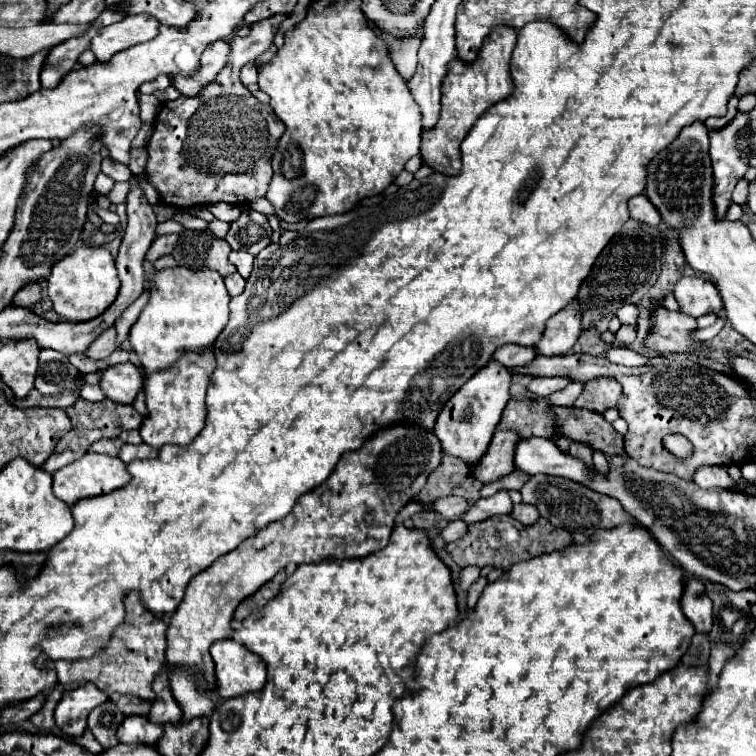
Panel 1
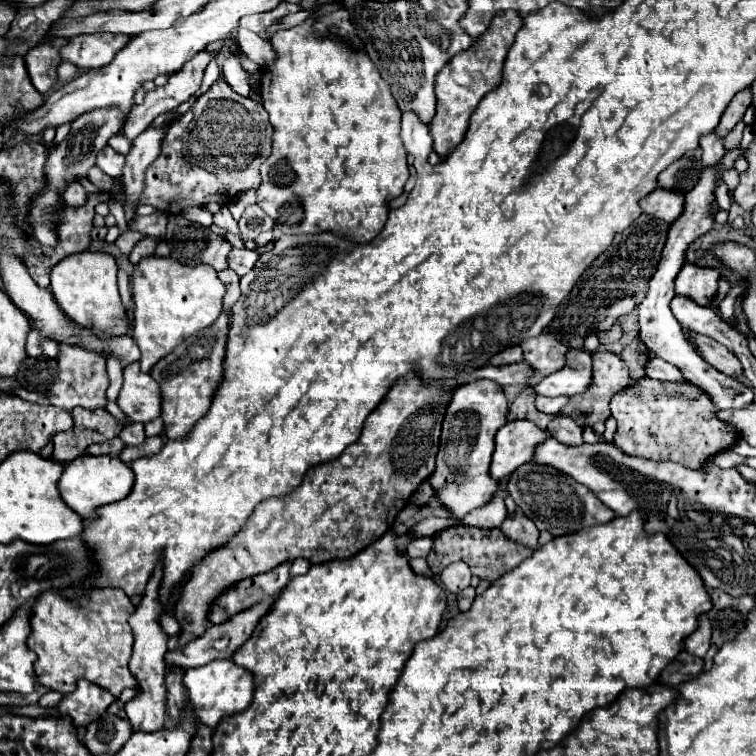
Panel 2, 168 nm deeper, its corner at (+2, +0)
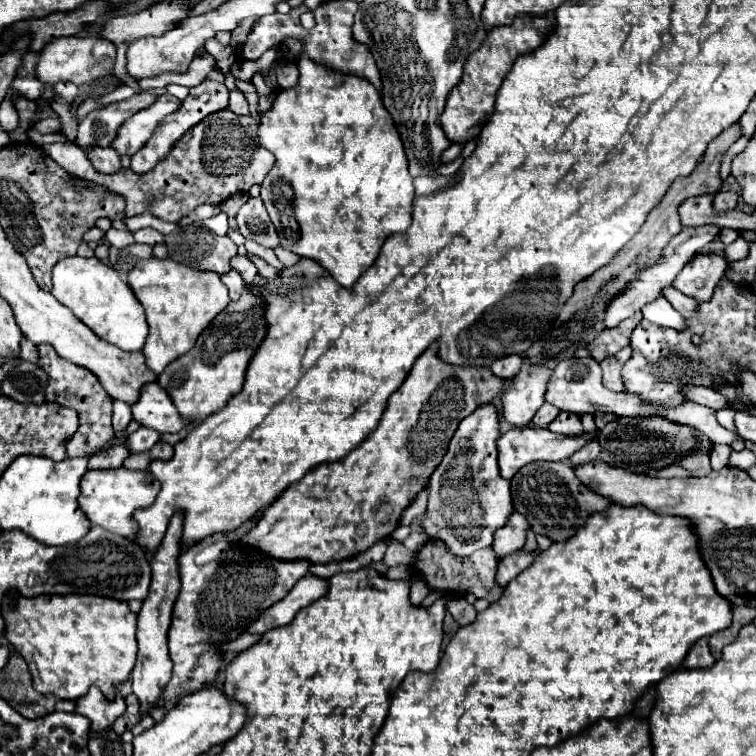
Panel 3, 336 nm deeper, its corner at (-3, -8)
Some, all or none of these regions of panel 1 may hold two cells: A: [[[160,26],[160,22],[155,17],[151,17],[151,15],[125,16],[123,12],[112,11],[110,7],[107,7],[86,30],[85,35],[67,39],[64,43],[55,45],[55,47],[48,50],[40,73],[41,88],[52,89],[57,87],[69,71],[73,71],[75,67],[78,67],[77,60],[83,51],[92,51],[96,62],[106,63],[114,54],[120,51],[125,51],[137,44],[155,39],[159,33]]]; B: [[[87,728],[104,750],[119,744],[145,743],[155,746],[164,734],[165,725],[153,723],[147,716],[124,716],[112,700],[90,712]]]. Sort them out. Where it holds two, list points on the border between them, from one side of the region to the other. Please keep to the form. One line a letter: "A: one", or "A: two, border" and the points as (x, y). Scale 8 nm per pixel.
A: two, border (124, 15), (120, 20), (105, 25), (91, 39), (88, 45), (89, 49)
B: two, border (125, 716), (116, 731), (116, 737), (120, 743)

